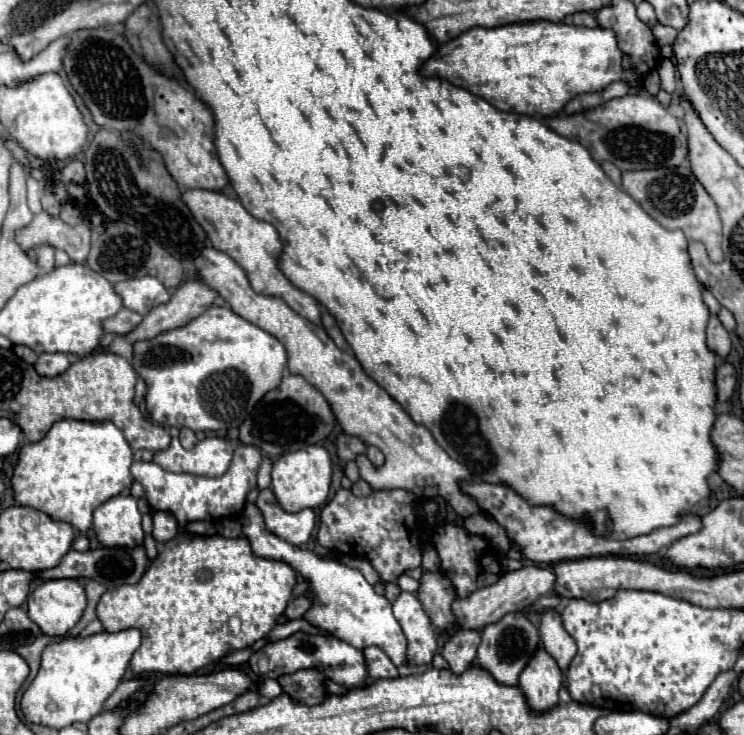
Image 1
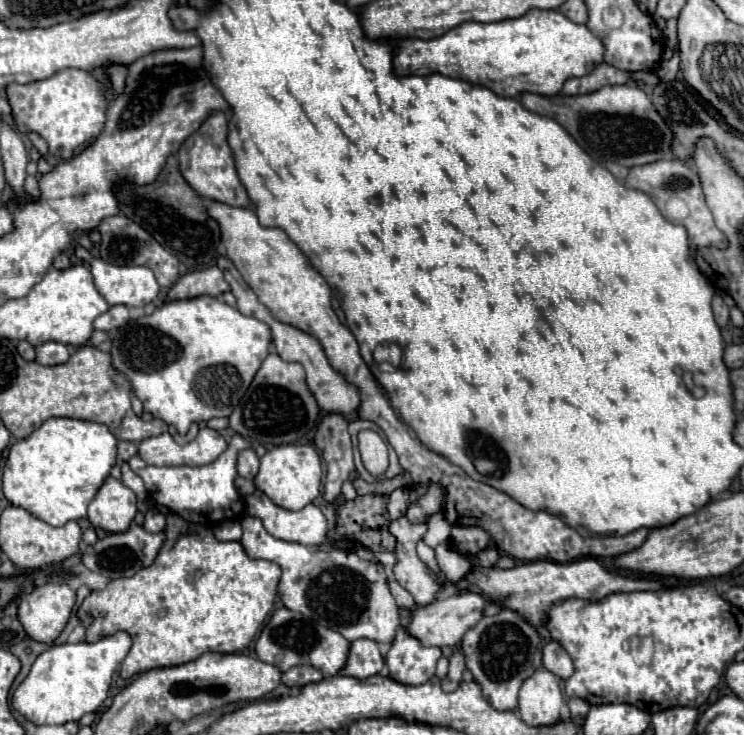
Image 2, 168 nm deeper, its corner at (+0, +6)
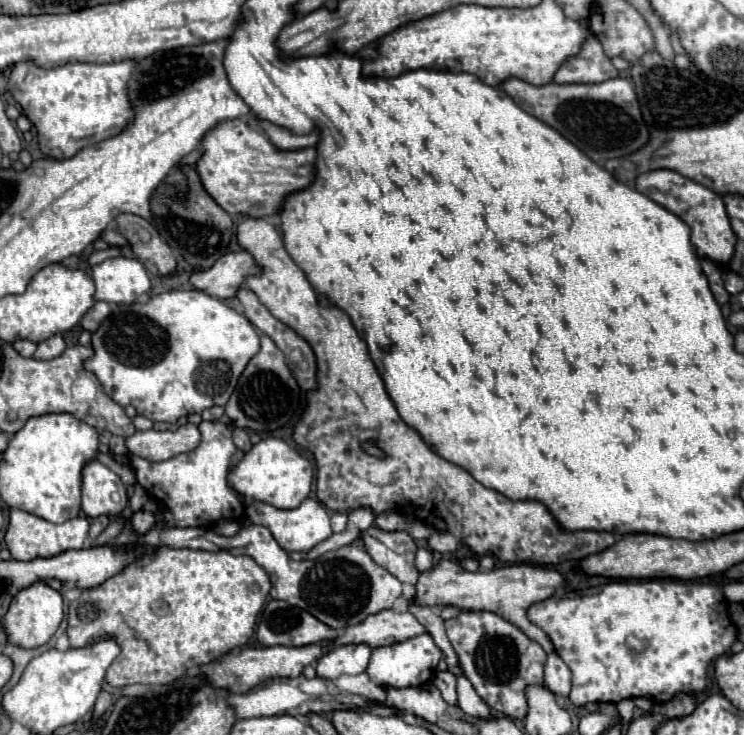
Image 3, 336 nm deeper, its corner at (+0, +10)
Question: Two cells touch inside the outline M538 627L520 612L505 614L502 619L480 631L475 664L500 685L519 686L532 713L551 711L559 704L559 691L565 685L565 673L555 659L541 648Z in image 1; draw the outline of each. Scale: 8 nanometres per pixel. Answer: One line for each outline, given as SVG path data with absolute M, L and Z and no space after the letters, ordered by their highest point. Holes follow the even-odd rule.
M520 612L505 614L502 619L480 631L475 664L484 669L500 685L518 686L519 676L542 646L538 627Z
M542 648L533 655L519 676L519 690L532 713L551 711L559 704L559 691L565 685L565 673L555 659Z

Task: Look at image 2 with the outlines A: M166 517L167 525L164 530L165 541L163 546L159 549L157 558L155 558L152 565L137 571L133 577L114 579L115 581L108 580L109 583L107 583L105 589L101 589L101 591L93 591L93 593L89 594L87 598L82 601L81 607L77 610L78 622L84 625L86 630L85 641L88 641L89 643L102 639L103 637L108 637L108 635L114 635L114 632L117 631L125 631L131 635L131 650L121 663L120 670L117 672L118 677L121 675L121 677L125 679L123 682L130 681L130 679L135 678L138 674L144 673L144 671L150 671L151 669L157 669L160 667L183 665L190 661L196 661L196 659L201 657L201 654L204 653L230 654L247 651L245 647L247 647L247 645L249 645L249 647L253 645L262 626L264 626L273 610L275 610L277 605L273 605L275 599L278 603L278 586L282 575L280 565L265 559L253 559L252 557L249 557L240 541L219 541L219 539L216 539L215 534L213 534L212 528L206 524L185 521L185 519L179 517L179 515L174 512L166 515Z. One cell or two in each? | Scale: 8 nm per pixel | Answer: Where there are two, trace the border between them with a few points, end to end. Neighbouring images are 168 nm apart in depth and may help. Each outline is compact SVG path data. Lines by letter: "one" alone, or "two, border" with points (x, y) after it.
A: one

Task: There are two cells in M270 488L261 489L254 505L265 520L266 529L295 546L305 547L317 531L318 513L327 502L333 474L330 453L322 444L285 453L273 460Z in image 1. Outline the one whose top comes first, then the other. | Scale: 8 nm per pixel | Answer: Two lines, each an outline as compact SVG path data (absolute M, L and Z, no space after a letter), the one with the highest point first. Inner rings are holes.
M310 444L303 449L285 453L273 460L271 485L277 502L287 512L299 512L305 508L320 510L327 502L333 474L330 453L322 444Z
M271 488L261 489L258 495L254 505L261 512L270 533L300 547L309 545L309 539L313 541L317 531L317 511L305 508L299 512L287 512L280 507Z

